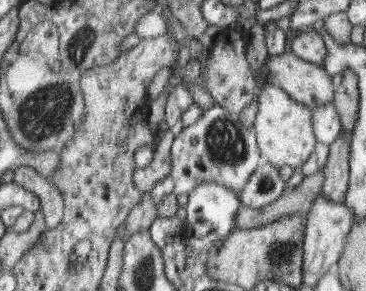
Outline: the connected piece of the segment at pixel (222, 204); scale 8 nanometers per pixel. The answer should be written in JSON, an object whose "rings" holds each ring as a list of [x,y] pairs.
{"rings":[[[210,181],[198,183],[195,189],[189,192],[187,203],[189,246],[196,249],[198,254],[207,260],[209,252],[216,249],[224,237],[238,230],[235,226],[235,214],[240,207],[241,200],[232,189]]]}

